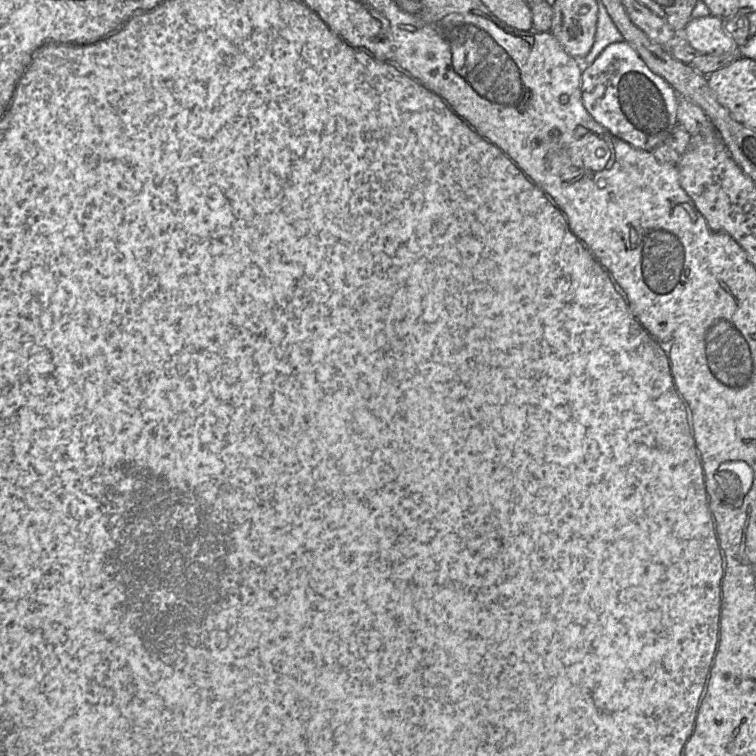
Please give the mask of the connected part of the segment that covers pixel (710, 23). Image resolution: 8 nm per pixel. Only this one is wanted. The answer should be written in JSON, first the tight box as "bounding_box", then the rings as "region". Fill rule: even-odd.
{"bounding_box":[677,14,738,55],"region":[[[711,14],[706,17],[690,19],[683,32],[677,34],[682,34],[691,47],[701,54],[722,55],[731,51],[738,52],[735,42],[724,30],[723,20]]]}

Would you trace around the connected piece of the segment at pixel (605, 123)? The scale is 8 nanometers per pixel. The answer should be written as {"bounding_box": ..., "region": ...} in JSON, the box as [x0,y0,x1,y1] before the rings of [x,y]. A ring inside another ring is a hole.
{"bounding_box":[581,42,679,151],"region":[[[627,42],[609,44],[589,66],[583,66],[581,77],[582,102],[591,117],[613,136],[627,142],[634,148],[652,151],[665,144],[678,125],[677,108],[679,95],[660,76],[653,73]]]}

